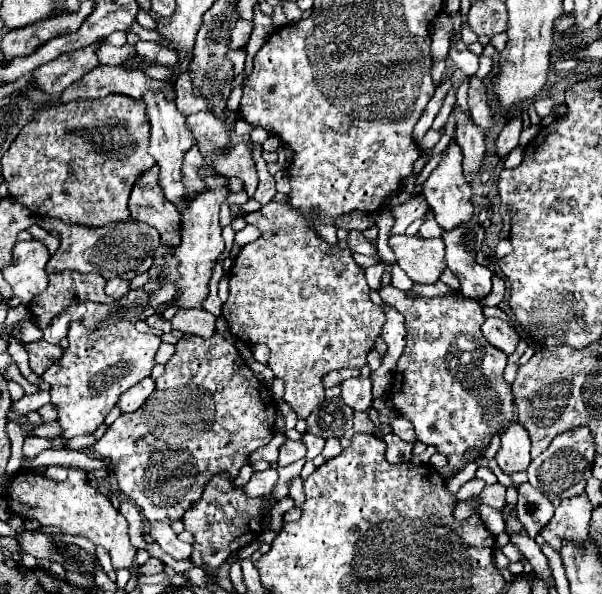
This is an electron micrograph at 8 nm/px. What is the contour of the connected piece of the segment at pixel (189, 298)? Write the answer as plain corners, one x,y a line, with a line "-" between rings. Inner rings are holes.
212,173
210,177
204,179
206,181
206,189
204,193
196,193
192,195
194,199
190,199
188,203
188,215
182,217
182,243
176,249
176,257
180,259
178,271
180,271
180,279
176,283
176,289
180,293
180,307
200,307
200,303
208,297
208,281
212,277
212,267
216,257
224,251
224,241
222,241
222,229
218,225
218,211
220,211
220,203
226,199
228,195
228,179
224,179
220,173

